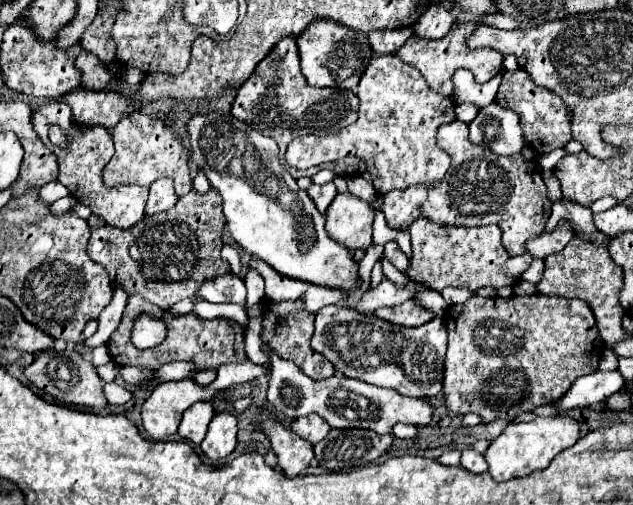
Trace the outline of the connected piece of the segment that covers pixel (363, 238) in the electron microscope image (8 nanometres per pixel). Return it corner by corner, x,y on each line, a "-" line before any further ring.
350,192
338,194
326,210
326,230
330,238
354,250
372,244
372,220
372,206

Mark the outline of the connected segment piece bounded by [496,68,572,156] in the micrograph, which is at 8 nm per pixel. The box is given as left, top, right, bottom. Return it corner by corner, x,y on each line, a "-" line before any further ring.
518,68
514,72
510,72
510,70
502,72
502,84
496,94
496,102
504,108
514,110
520,116
520,128
522,128
524,140
538,156
548,154
556,148
562,148
568,140
572,140
568,112
566,112
562,100
552,90
536,86
526,70

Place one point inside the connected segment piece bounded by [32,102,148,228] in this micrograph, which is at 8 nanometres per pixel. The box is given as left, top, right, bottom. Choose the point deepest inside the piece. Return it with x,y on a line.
89,148

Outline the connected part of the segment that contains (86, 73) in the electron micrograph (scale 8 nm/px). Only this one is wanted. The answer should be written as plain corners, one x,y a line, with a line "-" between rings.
82,52
76,58
76,66
82,72
82,86
88,90
106,88
112,82
112,78
106,72
106,64
100,62
100,58
90,52

